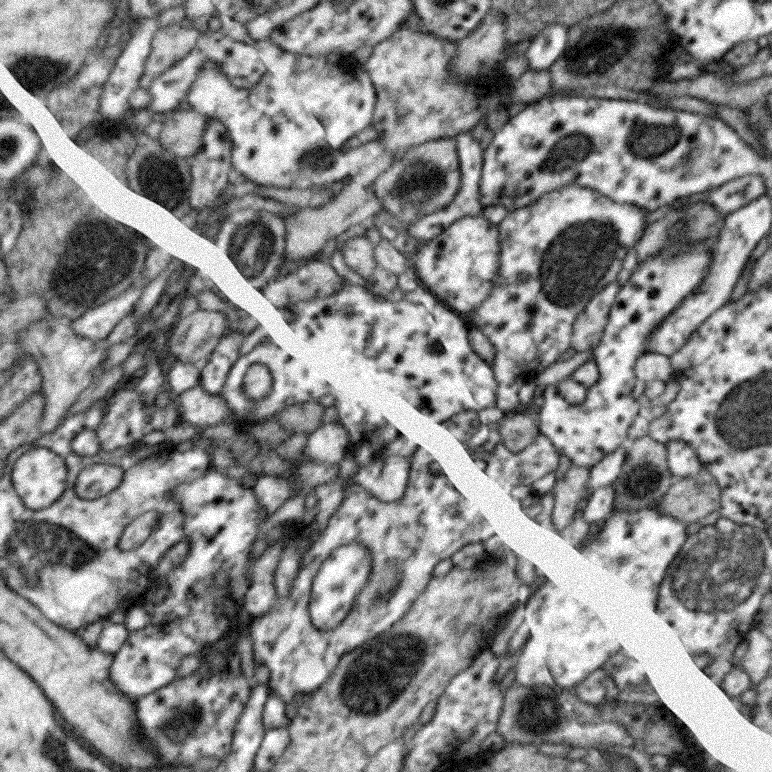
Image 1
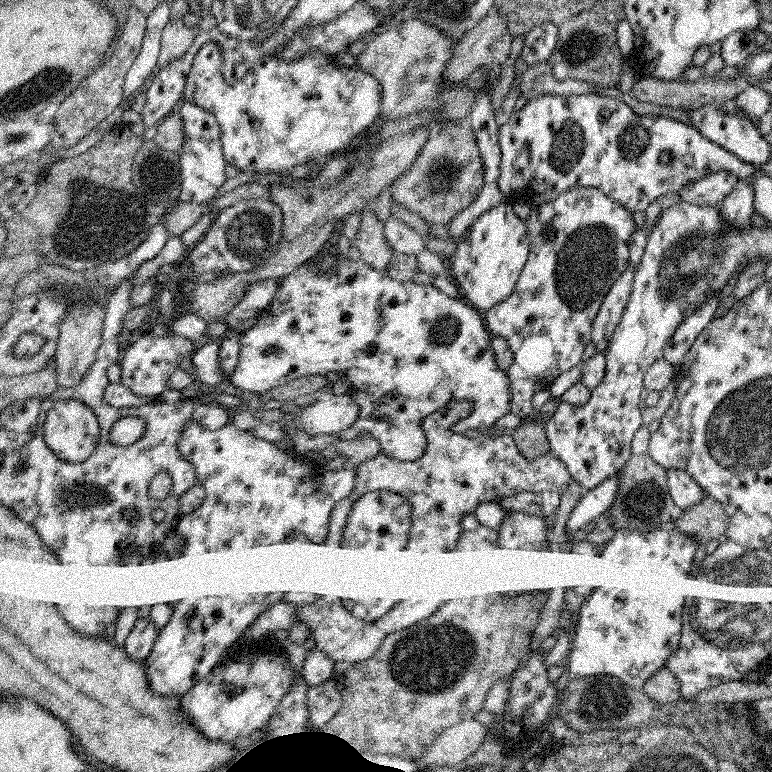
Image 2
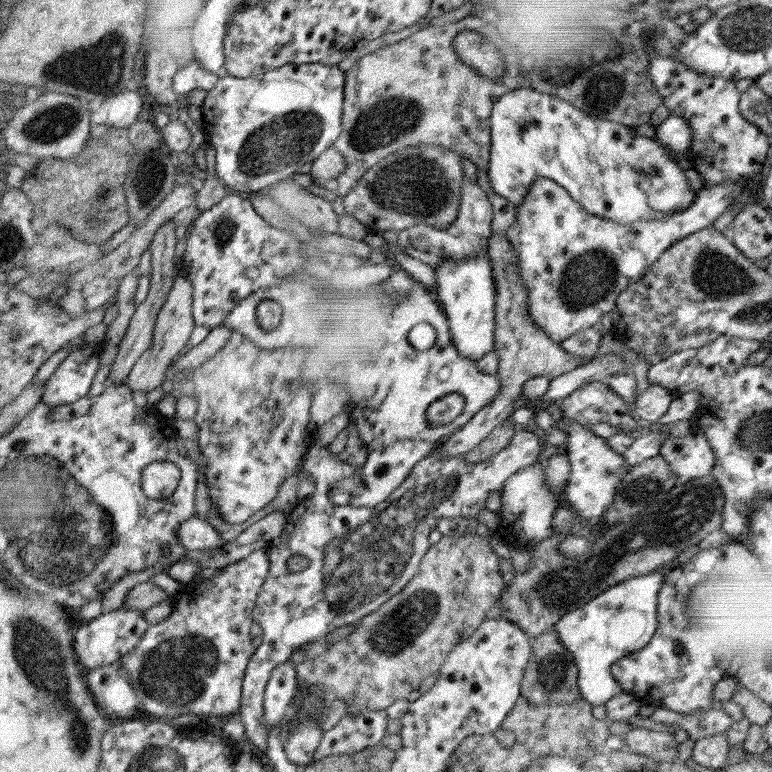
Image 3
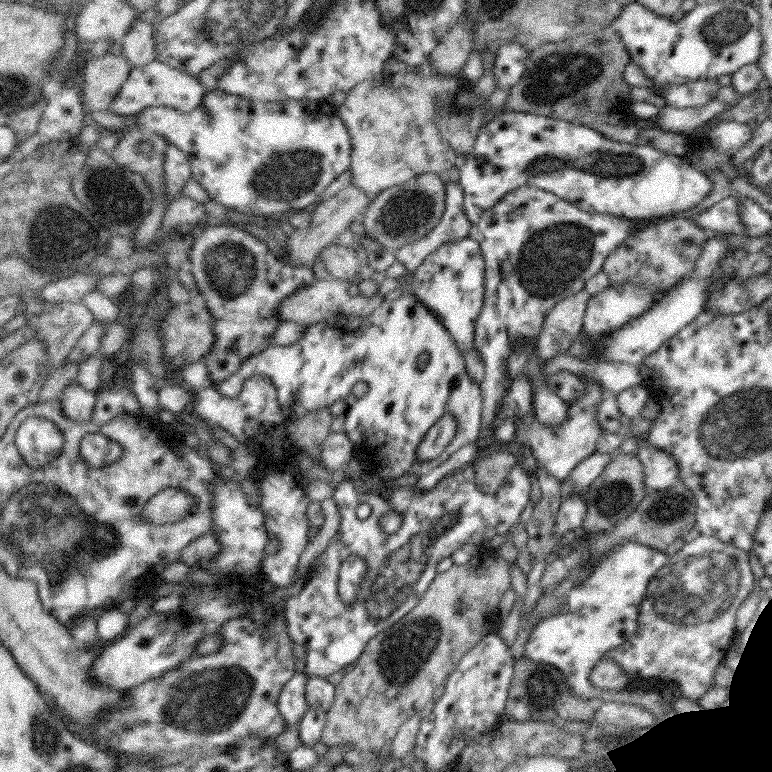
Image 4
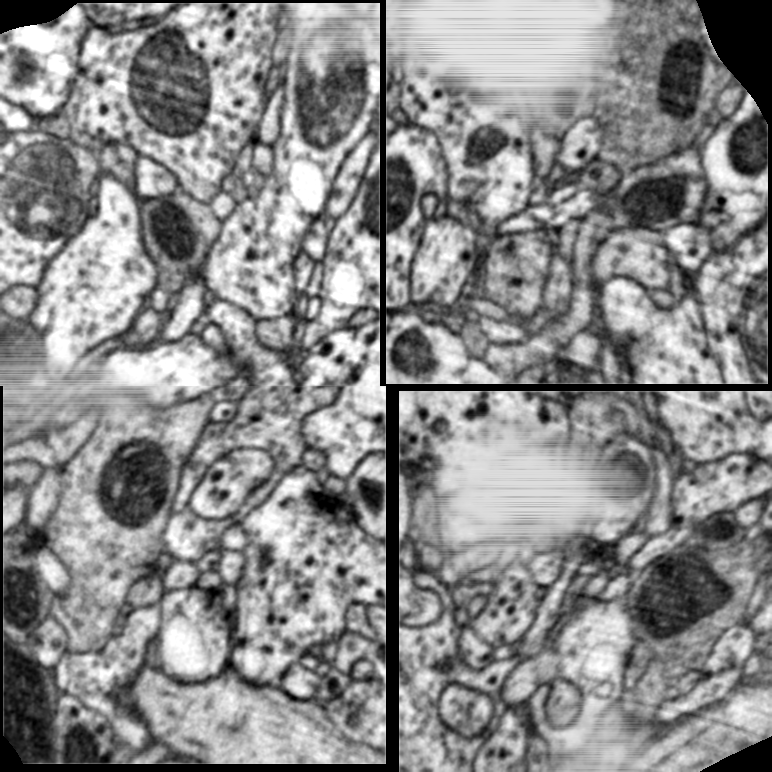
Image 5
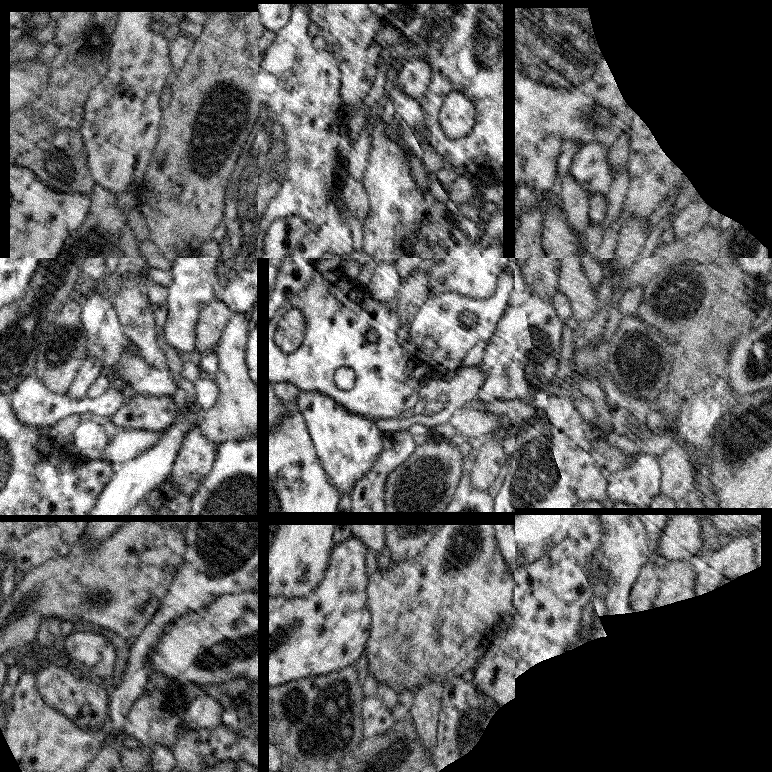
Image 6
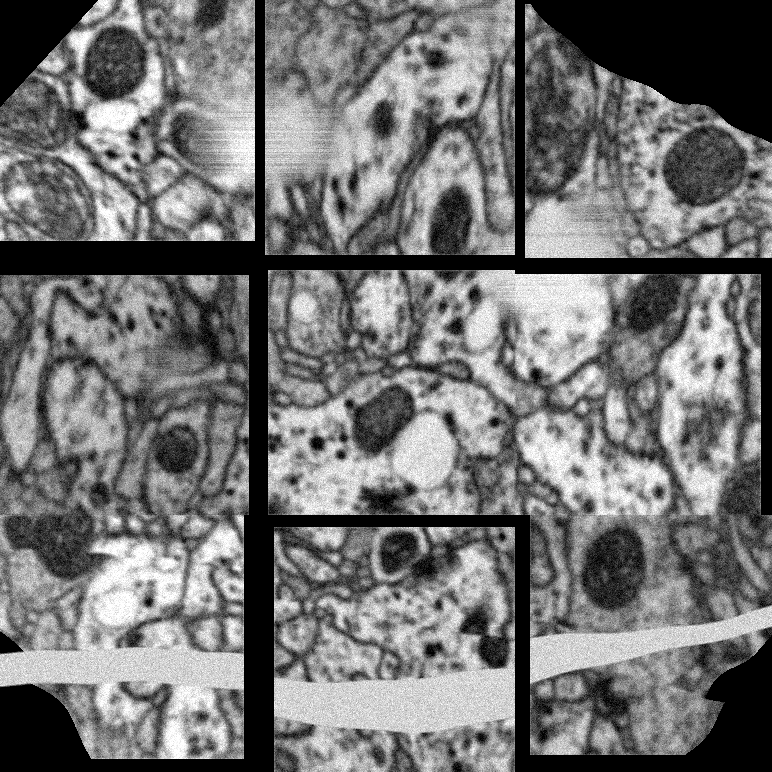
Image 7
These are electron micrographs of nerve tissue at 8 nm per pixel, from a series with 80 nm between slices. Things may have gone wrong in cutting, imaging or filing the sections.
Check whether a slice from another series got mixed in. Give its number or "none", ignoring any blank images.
none

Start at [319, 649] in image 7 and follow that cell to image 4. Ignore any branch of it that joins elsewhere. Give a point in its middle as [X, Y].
[82, 531]

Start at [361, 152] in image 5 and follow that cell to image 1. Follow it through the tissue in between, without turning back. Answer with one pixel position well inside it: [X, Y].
[587, 326]

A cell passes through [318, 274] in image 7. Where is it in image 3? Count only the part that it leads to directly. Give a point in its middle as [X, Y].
[417, 186]

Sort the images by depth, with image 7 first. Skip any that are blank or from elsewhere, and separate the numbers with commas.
7, 5, 2, 1, 4, 6, 3

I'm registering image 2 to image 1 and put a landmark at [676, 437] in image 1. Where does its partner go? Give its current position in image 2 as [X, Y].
[671, 456]

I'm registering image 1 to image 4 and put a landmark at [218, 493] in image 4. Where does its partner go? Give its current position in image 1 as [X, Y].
[204, 498]

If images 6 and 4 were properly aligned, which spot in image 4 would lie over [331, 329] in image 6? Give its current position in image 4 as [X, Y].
[410, 420]

